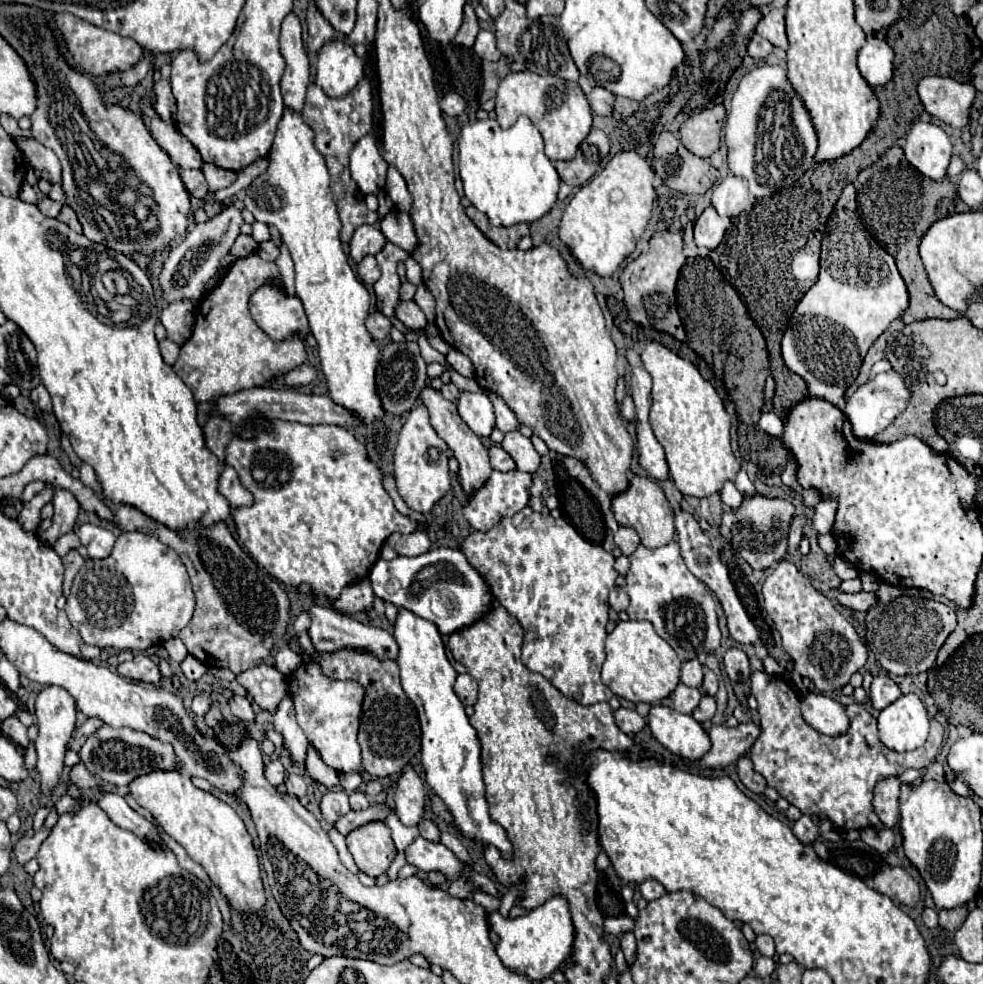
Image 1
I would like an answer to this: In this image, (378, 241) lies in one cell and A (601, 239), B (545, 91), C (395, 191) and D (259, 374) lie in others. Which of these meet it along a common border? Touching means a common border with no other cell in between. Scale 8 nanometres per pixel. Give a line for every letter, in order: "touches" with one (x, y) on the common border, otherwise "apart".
A: apart
B: apart
C: apart
D: apart

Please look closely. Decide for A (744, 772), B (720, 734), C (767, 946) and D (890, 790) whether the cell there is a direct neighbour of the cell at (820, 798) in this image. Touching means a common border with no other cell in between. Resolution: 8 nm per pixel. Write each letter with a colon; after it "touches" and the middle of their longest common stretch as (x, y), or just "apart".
A: touches (757, 771)
B: touches (757, 737)
C: apart
D: touches (872, 798)

